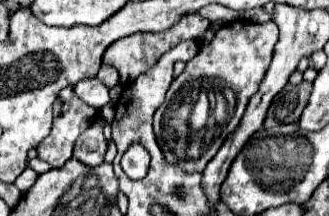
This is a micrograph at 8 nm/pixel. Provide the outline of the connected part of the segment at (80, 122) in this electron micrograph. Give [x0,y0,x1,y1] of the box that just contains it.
[35,88,97,168]

